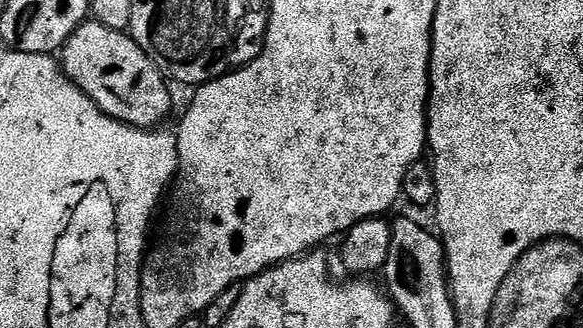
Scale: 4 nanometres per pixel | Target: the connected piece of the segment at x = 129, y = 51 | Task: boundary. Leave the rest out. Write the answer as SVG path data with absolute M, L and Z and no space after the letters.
M93 18L80 26L61 49L61 67L67 76L106 116L134 128L155 130L171 112L171 92L159 67L127 32L109 30Z

